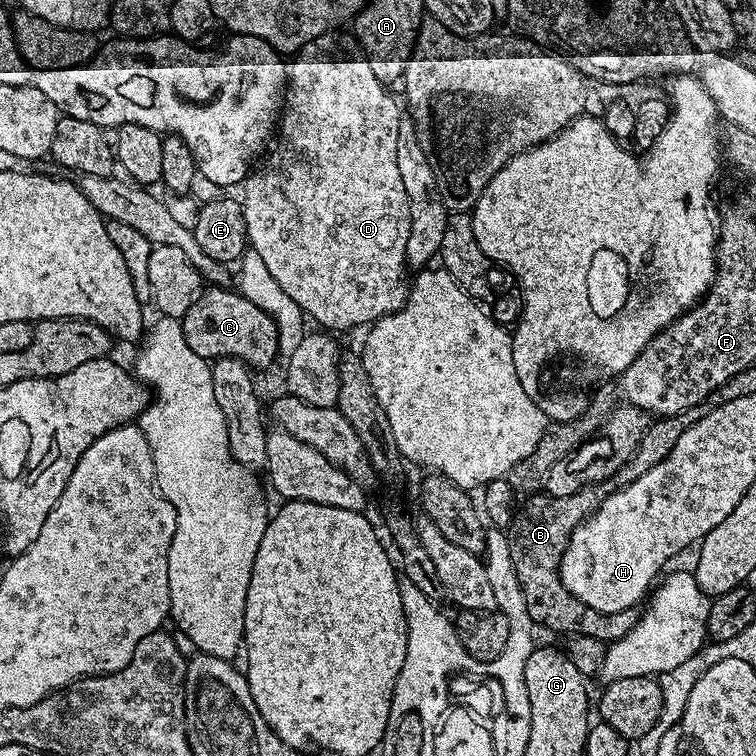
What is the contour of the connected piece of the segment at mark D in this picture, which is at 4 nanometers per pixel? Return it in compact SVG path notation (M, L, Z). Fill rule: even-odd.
M329 30L323 32L318 38L314 38L305 46L295 53L294 59L288 64L288 82L286 85L286 95L284 103L282 105L282 115L278 120L278 135L275 137L276 149L272 153L267 153L268 161L255 170L249 171L248 176L244 179L242 185L242 203L244 206L244 217L246 218L246 230L248 231L248 243L250 248L256 251L263 262L266 262L267 269L270 270L271 277L278 282L279 286L282 286L282 290L286 292L298 304L301 310L304 312L305 317L317 320L319 327L324 330L331 330L333 333L344 332L347 328L360 328L365 326L371 326L376 321L388 316L391 312L396 312L403 304L408 300L408 290L410 287L409 277L404 277L406 273L406 238L410 238L410 210L408 209L408 199L406 198L406 186L402 186L402 174L398 174L398 126L402 119L402 108L396 105L396 100L391 96L389 89L378 78L374 78L374 70L370 70L370 62L364 56L364 53L360 51L360 43L356 40L355 35L351 31L348 32L336 32L337 30Z

